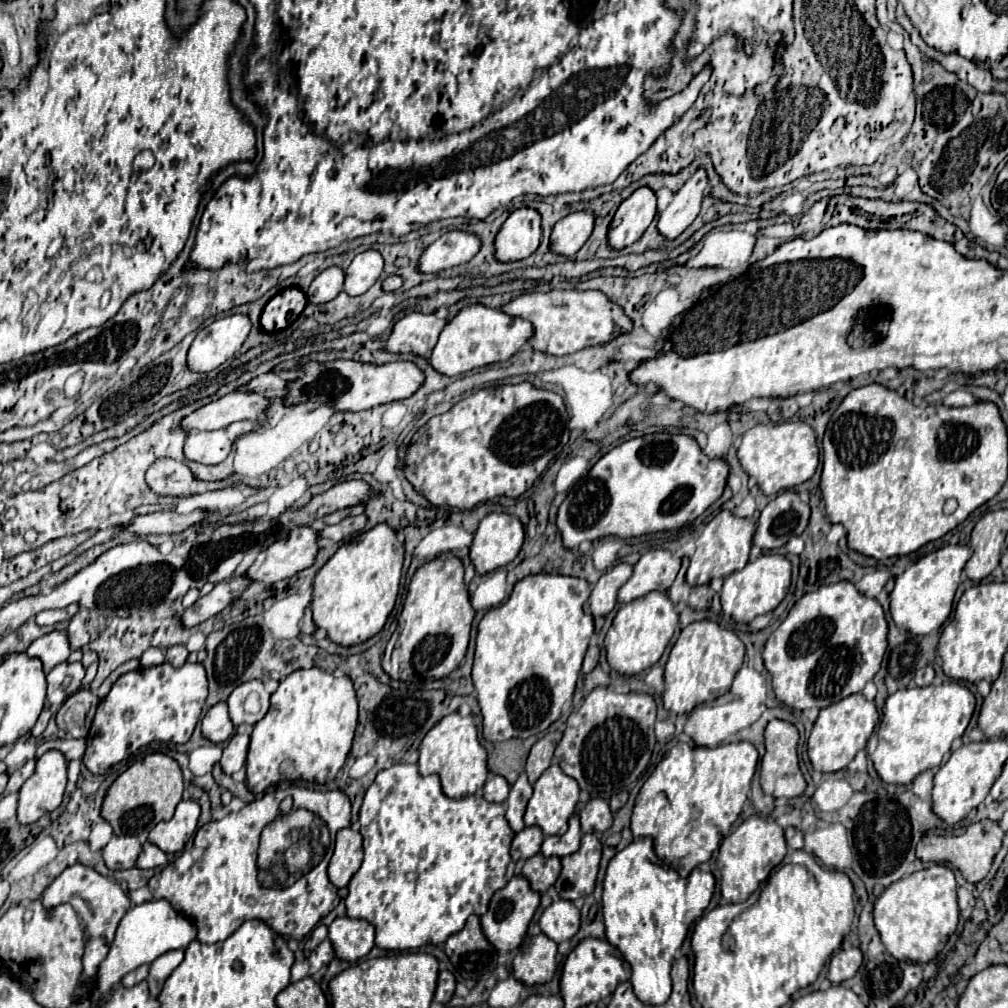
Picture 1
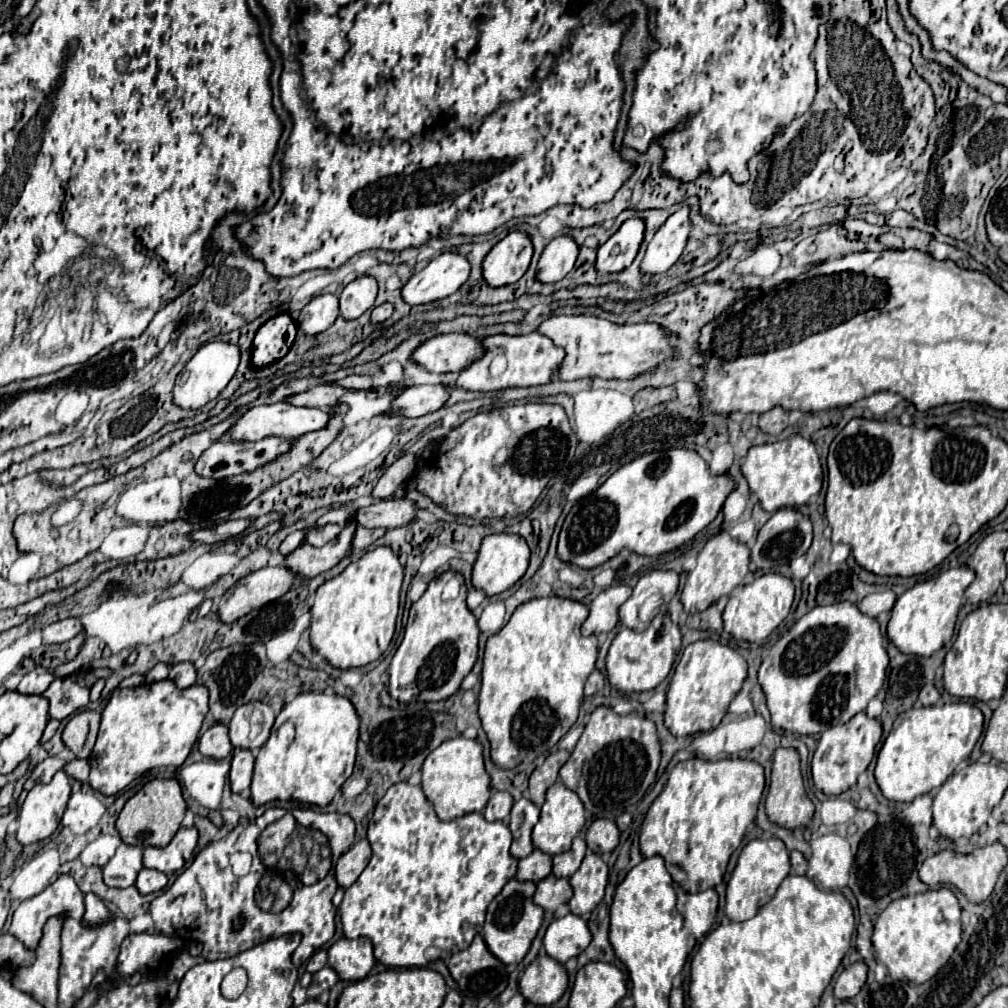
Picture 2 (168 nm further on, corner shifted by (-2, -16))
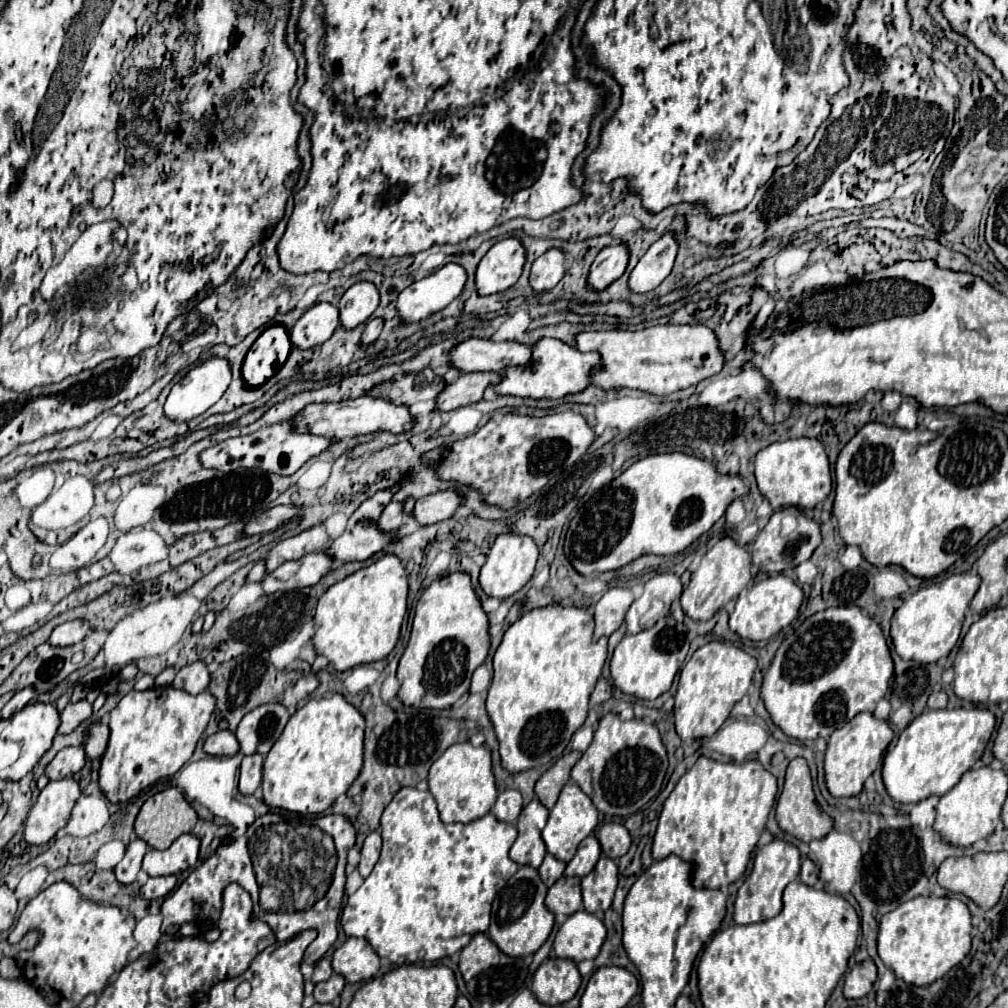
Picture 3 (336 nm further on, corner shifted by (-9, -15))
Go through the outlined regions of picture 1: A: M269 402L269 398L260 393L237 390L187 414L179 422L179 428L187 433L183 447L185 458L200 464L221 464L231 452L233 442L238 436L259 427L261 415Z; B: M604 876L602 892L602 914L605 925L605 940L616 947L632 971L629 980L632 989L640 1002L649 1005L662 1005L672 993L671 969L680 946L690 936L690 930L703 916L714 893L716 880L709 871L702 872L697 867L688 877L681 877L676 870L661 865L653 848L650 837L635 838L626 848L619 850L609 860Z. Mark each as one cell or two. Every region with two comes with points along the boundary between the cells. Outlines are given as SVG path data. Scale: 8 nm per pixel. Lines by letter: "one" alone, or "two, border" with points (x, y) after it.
A: two, border (259, 422), (242, 419), (217, 429), (196, 429), (187, 433)
B: one

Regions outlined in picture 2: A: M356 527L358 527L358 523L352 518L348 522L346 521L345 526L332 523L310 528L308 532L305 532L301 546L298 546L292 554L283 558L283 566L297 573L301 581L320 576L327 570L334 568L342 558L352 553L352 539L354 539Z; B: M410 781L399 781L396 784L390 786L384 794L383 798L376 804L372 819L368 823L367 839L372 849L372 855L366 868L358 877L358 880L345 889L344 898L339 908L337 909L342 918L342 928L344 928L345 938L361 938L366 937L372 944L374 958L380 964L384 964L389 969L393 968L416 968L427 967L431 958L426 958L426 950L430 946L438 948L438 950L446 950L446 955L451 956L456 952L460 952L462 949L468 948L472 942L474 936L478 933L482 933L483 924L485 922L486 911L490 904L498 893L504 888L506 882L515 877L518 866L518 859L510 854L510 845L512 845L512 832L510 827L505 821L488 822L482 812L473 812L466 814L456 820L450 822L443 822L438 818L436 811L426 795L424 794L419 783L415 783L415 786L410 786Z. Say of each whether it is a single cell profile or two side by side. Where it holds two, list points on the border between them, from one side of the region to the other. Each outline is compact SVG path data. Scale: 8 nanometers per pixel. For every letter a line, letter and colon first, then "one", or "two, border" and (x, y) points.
A: two, border (343, 526), (332, 539), (320, 546), (316, 547), (309, 543), (301, 544)
B: one

